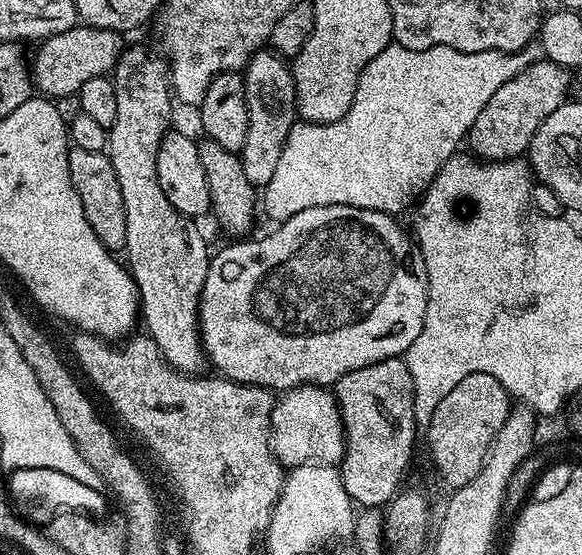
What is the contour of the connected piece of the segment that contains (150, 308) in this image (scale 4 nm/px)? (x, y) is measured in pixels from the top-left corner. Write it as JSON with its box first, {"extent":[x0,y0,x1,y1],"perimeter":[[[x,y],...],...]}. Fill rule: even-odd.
{"extent":[107,47,211,375],"perimeter":[[[133,47],[122,54],[115,68],[117,85],[117,108],[115,121],[107,131],[107,154],[115,169],[115,177],[119,177],[119,193],[123,193],[123,209],[127,213],[127,241],[124,254],[129,255],[127,266],[129,274],[137,283],[139,296],[139,315],[146,323],[147,334],[159,345],[163,357],[176,371],[184,371],[187,375],[197,375],[207,367],[205,346],[201,343],[201,294],[203,281],[207,281],[207,269],[211,258],[211,250],[205,244],[201,231],[188,215],[179,213],[171,201],[159,189],[159,177],[155,173],[155,161],[159,153],[159,145],[165,132],[170,130],[169,114],[175,108],[175,99],[171,94],[171,68],[160,54],[144,51],[141,47]]]}

